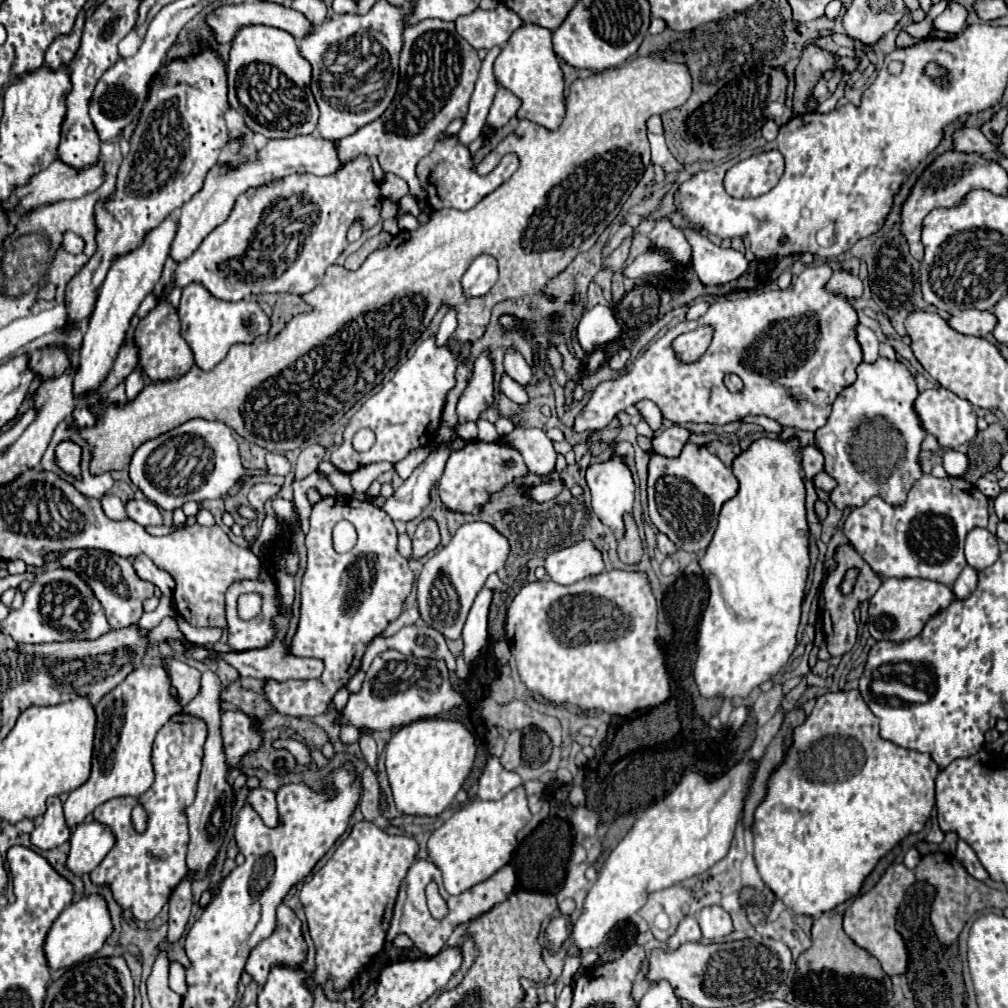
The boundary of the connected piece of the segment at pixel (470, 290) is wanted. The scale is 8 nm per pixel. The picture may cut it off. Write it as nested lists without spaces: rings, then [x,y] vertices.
[[[480,256],[466,270],[462,286],[468,296],[482,296],[496,284],[496,280],[498,280],[496,260],[492,256]]]

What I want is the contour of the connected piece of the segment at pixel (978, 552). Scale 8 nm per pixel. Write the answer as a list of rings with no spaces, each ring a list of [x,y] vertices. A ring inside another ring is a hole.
[[[974,528],[966,536],[966,562],[974,570],[984,570],[998,560],[998,542],[996,536],[986,528]]]

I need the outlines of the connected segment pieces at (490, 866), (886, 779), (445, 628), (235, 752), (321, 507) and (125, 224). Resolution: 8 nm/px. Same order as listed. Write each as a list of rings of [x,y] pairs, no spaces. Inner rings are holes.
[[[520,786],[496,802],[476,798],[442,822],[428,840],[428,858],[440,868],[446,890],[456,896],[508,864],[516,848],[516,834],[530,822],[530,818],[526,790]]]
[[[858,690],[820,696],[816,700],[812,714],[806,718],[806,722],[794,730],[794,742],[792,742],[782,766],[776,768],[774,774],[770,776],[766,798],[754,812],[754,858],[756,858],[756,866],[758,866],[758,872],[764,880],[764,884],[778,896],[778,900],[782,900],[786,904],[788,910],[792,910],[794,914],[808,914],[812,918],[818,918],[820,914],[850,900],[852,896],[856,896],[860,892],[862,882],[874,870],[874,866],[878,864],[878,860],[882,856],[886,856],[908,834],[918,834],[926,826],[926,820],[930,818],[930,812],[934,808],[936,774],[938,774],[938,766],[928,754],[900,748],[898,744],[892,744],[890,740],[884,740],[880,736],[880,720],[876,720],[876,716],[870,712],[870,708],[866,706],[866,702],[862,700]]]
[[[470,522],[458,528],[448,546],[434,552],[422,568],[418,588],[418,612],[428,626],[444,634],[448,640],[458,640],[466,622],[468,610],[484,586],[488,574],[498,572],[508,556],[508,540],[486,522]]]
[[[222,710],[220,720],[220,736],[226,748],[228,768],[236,768],[246,754],[256,752],[262,746],[258,722],[240,710]]]
[[[332,496],[332,498],[322,498],[320,502],[312,506],[310,532],[306,534],[308,564],[306,564],[306,572],[304,572],[302,588],[300,588],[300,594],[302,594],[300,620],[298,620],[298,630],[288,646],[288,652],[292,652],[292,656],[308,656],[308,658],[322,660],[324,672],[320,680],[284,680],[284,682],[266,680],[264,696],[276,712],[288,714],[288,716],[308,716],[308,718],[324,714],[334,694],[342,686],[346,686],[348,680],[358,672],[366,646],[388,626],[388,622],[398,618],[398,614],[402,612],[402,604],[412,590],[414,574],[408,566],[408,560],[400,556],[396,548],[396,540],[398,540],[398,534],[392,524],[392,518],[368,500],[356,500],[354,496]],[[340,520],[352,522],[358,532],[356,546],[346,554],[338,554],[332,548],[332,528]]]
[[[200,46],[198,54],[174,58],[170,60],[170,64],[188,64],[188,82],[168,82],[162,74],[154,78],[148,100],[140,112],[138,126],[130,136],[130,152],[124,156],[122,166],[118,170],[116,190],[108,200],[104,200],[104,208],[110,216],[96,216],[96,252],[66,286],[64,328],[78,328],[80,322],[92,314],[100,284],[104,282],[112,260],[116,256],[124,256],[124,252],[132,252],[132,248],[138,248],[140,240],[144,240],[144,232],[156,228],[156,224],[160,224],[160,220],[164,220],[168,212],[182,208],[196,192],[200,192],[204,176],[208,174],[212,164],[218,162],[220,148],[228,140],[224,112],[230,108],[230,104],[226,98],[226,64],[220,58],[220,54],[216,50]],[[168,100],[178,100],[180,122],[182,128],[188,132],[188,136],[180,144],[180,148],[184,148],[184,158],[176,172],[168,172],[162,168],[142,168],[146,162],[144,132],[152,122],[152,114]]]

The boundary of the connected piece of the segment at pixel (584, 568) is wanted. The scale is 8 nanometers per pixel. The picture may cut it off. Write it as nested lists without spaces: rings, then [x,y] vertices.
[[[580,540],[546,558],[546,572],[558,584],[574,584],[576,580],[600,574],[602,570],[602,552],[590,540]]]

